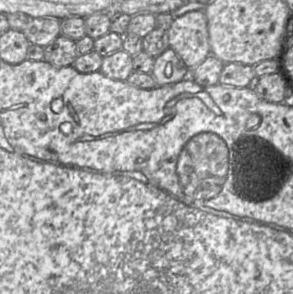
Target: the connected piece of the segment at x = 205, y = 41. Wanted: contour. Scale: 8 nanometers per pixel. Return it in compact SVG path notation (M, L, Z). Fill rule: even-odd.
M203 10L174 18L167 35L169 47L189 69L194 69L210 55L208 25Z

